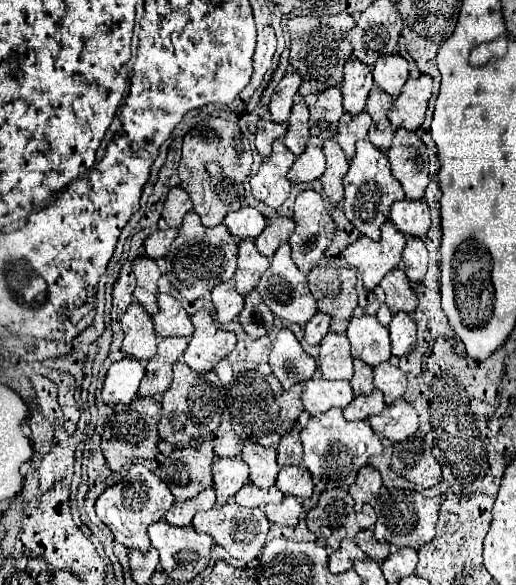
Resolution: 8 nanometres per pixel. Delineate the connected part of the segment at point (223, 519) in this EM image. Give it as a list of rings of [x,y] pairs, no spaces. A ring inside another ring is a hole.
[[[231,496],[227,504],[221,506],[221,508],[211,508],[207,512],[197,512],[195,518],[193,518],[193,528],[197,532],[209,534],[215,540],[215,544],[223,546],[233,558],[249,562],[249,560],[259,556],[259,552],[261,552],[261,548],[265,544],[265,536],[269,532],[269,520],[265,518],[265,506],[255,506],[255,508],[237,506],[235,496]],[[257,507],[264,508],[264,512]]]

